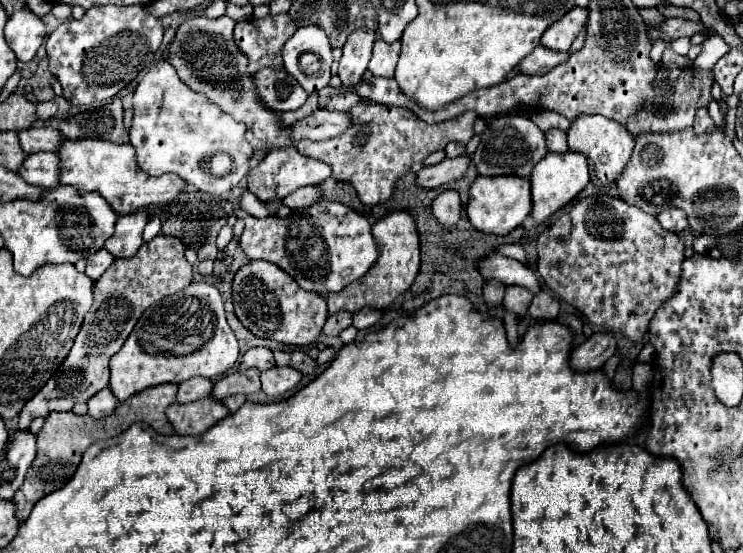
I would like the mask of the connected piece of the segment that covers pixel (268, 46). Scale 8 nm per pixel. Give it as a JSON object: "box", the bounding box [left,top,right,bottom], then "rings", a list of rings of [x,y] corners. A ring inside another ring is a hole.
{"box":[233,13,297,75],"rings":[[[289,13],[239,21],[235,25],[233,37],[239,51],[243,51],[243,55],[249,59],[247,75],[255,75],[263,67],[283,69],[281,49],[295,31],[297,25],[291,21]]]}

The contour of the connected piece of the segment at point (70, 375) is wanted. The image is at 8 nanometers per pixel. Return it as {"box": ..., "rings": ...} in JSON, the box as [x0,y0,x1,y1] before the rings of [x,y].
{"box":[19,235,191,431],"rings":[[[157,235],[151,243],[143,243],[135,257],[115,259],[113,261],[113,265],[95,281],[93,305],[91,305],[91,309],[87,311],[87,315],[83,319],[83,325],[81,325],[79,333],[75,337],[75,343],[73,343],[69,355],[65,357],[61,367],[55,371],[55,375],[43,385],[43,389],[19,413],[19,429],[21,431],[29,429],[31,419],[35,419],[39,415],[47,417],[49,411],[71,411],[75,403],[87,403],[95,393],[99,393],[101,389],[105,389],[109,385],[109,359],[123,347],[125,339],[133,331],[133,327],[139,321],[141,313],[147,307],[151,307],[153,303],[157,303],[159,299],[163,299],[165,295],[181,291],[183,287],[187,287],[191,283],[191,265],[187,263],[183,251],[185,251],[185,245],[177,237]]]}

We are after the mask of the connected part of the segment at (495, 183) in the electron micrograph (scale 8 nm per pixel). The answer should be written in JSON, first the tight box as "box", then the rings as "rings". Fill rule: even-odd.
{"box":[467,177,533,235],"rings":[[[477,177],[471,183],[469,189],[469,201],[467,201],[467,219],[469,223],[481,231],[491,235],[507,235],[515,227],[523,223],[523,219],[531,213],[533,201],[531,201],[531,185],[527,179],[519,177]]]}

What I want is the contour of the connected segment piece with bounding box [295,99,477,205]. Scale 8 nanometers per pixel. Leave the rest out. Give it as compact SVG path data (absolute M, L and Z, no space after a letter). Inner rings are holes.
M367 99L357 103L353 109L349 109L349 113L351 113L352 127L343 135L327 139L327 141L299 141L295 143L295 147L299 149L301 155L327 163L335 179L353 183L359 199L365 205L385 203L393 193L395 181L403 173L407 173L415 163L421 163L427 155L435 151L443 151L449 141L457 141L465 145L473 137L473 121L477 119L475 111L465 111L459 117L443 121L439 125L427 125L425 121L417 119L417 115L413 115L407 109L389 107L389 105L381 105ZM358 128L371 128L369 141L363 147L353 145Z

